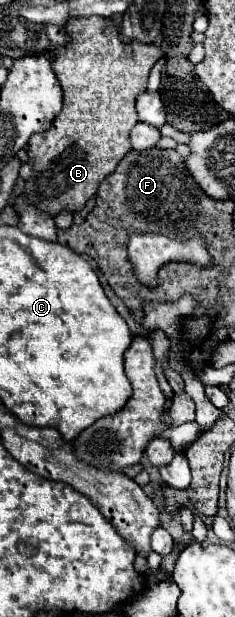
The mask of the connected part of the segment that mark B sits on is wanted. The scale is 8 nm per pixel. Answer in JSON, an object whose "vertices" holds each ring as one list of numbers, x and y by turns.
{"vertices":[[89,16,69,18,65,24,69,36,67,46,59,46,51,56,51,66,63,88,63,110,51,122,49,132,35,134,29,140,29,160,33,162,33,178,25,184,25,194,31,204,57,216,61,210,77,212,97,192,101,180,109,176,121,158,131,150,129,132,137,124,135,100,147,88,147,78,155,62,161,58,161,48,155,44,143,44,137,40,123,42,119,24,113,18]]}

